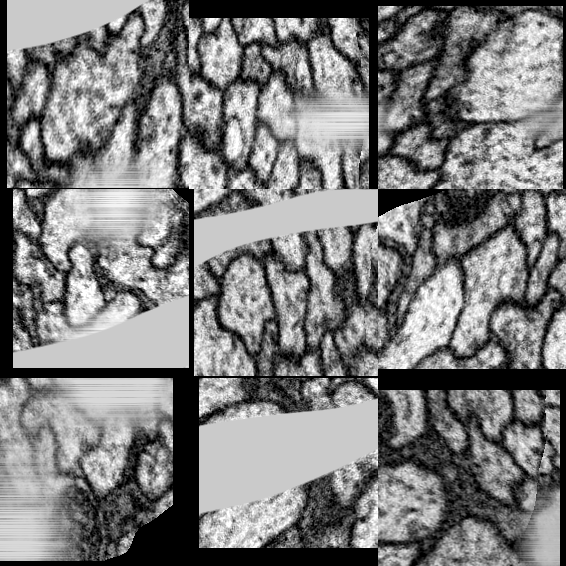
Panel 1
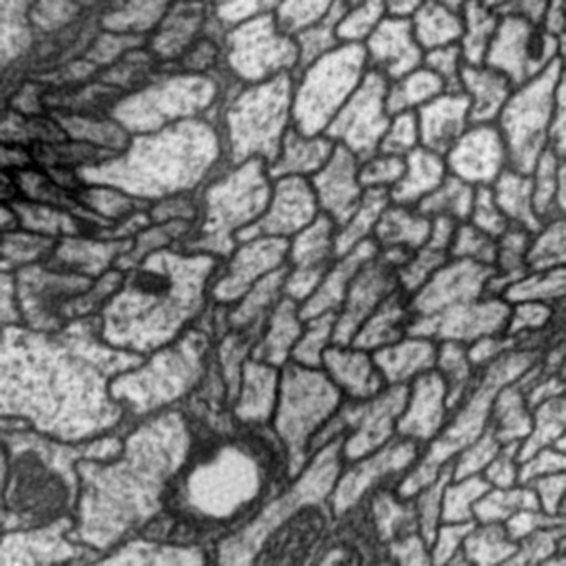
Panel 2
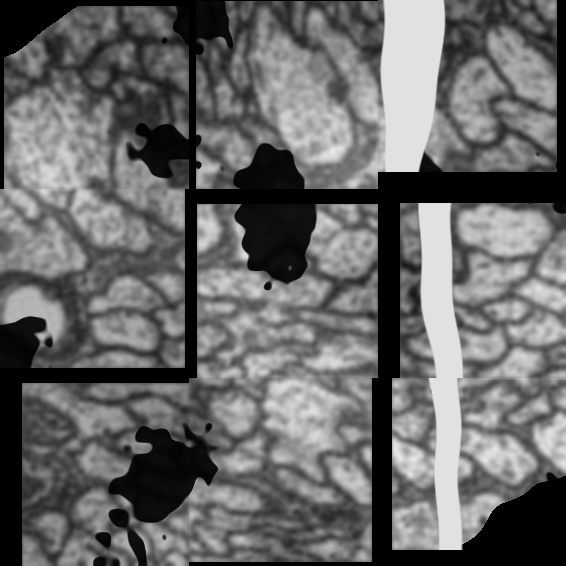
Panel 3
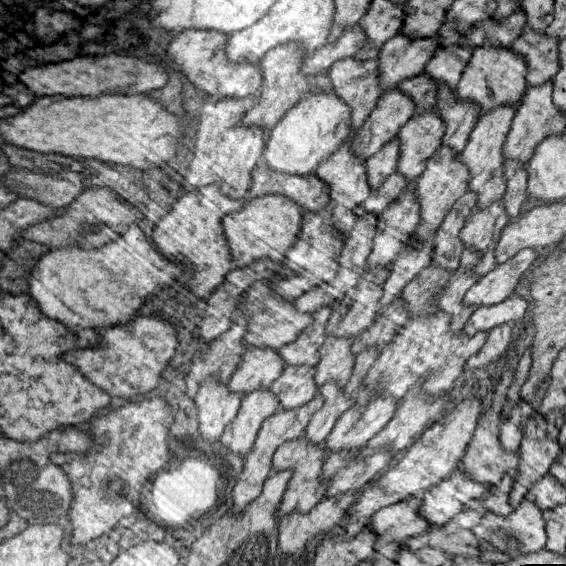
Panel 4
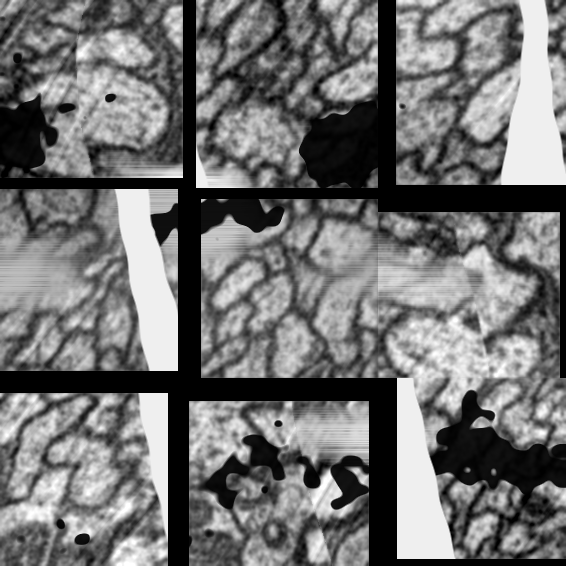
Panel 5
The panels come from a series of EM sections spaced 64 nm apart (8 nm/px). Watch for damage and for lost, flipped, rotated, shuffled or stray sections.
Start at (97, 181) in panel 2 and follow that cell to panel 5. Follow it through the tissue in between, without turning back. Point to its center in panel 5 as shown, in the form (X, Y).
(88, 108)

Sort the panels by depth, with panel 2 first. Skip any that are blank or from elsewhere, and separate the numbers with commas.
2, 3, 5, 4, 1

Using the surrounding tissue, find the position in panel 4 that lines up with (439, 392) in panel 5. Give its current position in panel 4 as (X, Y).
(397, 415)

